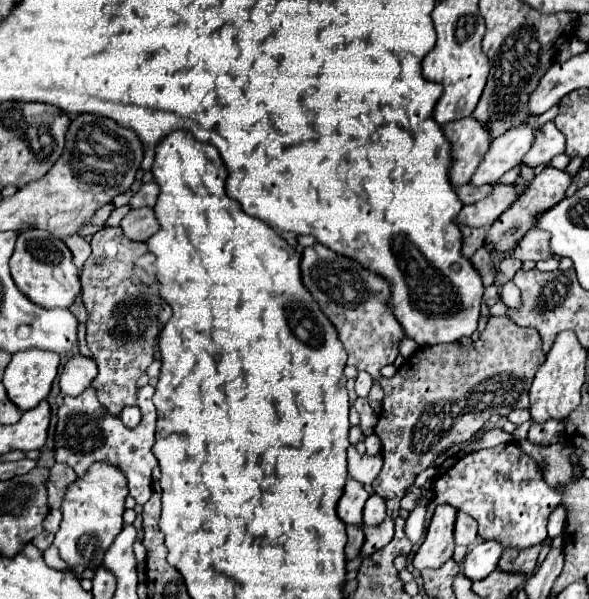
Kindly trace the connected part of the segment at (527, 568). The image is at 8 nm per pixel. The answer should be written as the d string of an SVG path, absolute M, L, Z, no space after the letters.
M543 544L531 546L527 550L503 550L499 564L497 564L497 570L509 572L509 574L517 572L517 574L531 576L535 566L537 566L537 556L539 556L541 548L543 548Z

